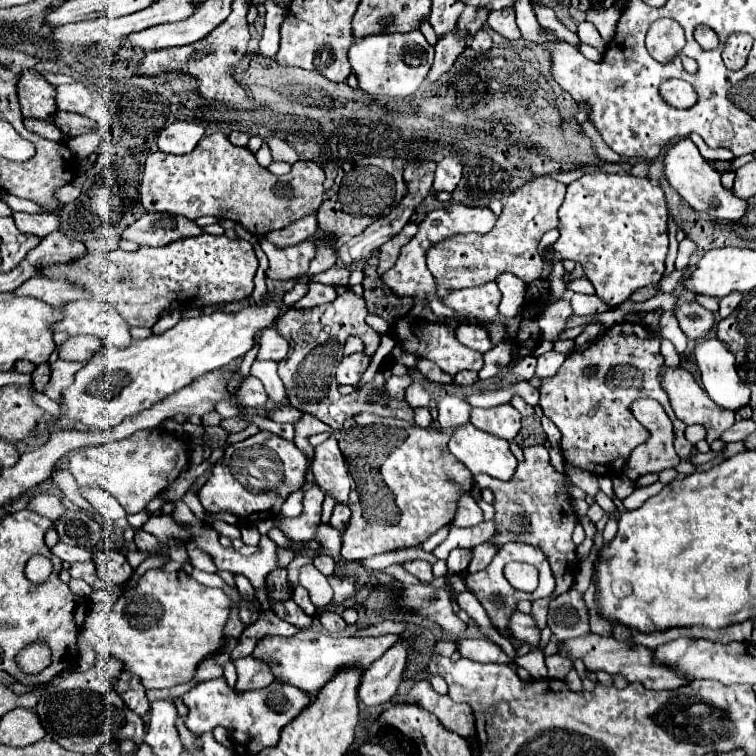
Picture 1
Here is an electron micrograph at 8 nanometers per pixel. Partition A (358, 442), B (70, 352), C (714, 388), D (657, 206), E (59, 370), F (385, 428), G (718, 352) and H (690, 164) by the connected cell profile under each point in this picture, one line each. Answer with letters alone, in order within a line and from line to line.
A F
B
C G
D
E
H

